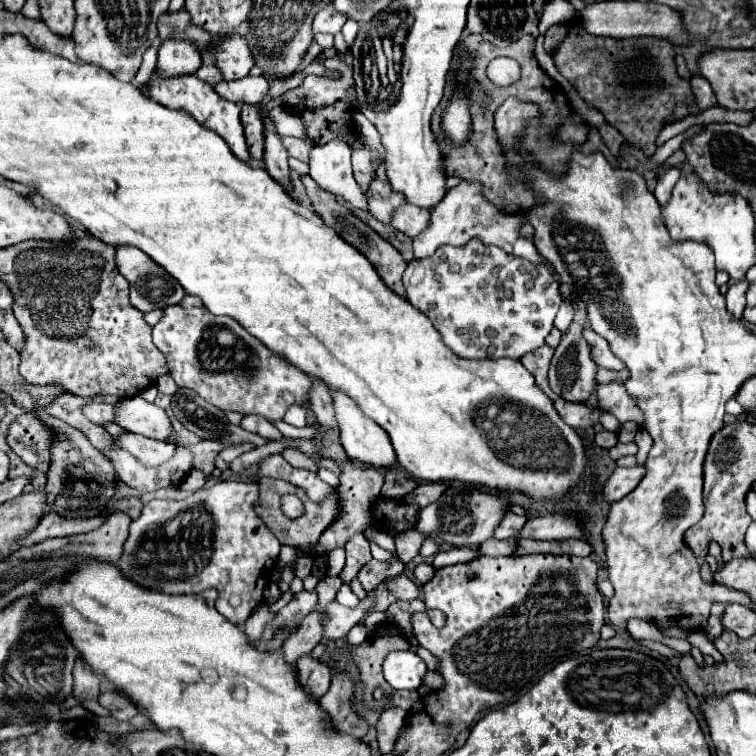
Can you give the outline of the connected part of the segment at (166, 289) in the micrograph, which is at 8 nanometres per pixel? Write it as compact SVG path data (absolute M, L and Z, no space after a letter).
M117 248L117 268L131 284L131 304L141 312L179 304L185 296L181 284L139 248Z

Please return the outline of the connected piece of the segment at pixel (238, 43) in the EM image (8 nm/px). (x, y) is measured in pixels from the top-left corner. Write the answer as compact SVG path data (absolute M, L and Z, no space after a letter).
M233 36L231 40L219 40L215 64L219 64L225 80L237 80L247 76L254 66L253 54L241 36Z

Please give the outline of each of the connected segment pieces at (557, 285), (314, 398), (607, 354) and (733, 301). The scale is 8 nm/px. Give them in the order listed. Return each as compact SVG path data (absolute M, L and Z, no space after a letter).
M469 240L465 246L441 246L429 258L411 260L403 274L407 300L429 316L447 348L463 358L521 358L545 344L553 320L563 302L561 282L547 264L533 264L519 256L509 256L501 248L487 246L481 240Z
M319 380L313 382L311 388L311 408L317 416L317 422L325 428L337 428L337 416L333 408L333 398L329 394L329 388L325 384L319 384Z
M589 326L585 328L585 338L587 338L587 342L591 344L591 352L593 352L593 356L595 356L597 366L607 368L607 370L623 370L623 368L625 368L625 364L613 354L609 342L607 342L605 338L601 338L599 334L595 334Z
M747 280L731 284L727 294L725 294L725 302L727 302L727 312L731 316L735 316L737 320L743 318L743 310L745 310L745 292L747 292Z

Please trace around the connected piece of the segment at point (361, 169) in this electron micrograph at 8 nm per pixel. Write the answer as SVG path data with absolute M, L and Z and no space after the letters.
M365 146L355 148L355 152L353 152L353 174L355 174L357 184L363 188L363 192L367 192L371 186L369 182L373 182L377 178L373 154L369 148L365 148Z

